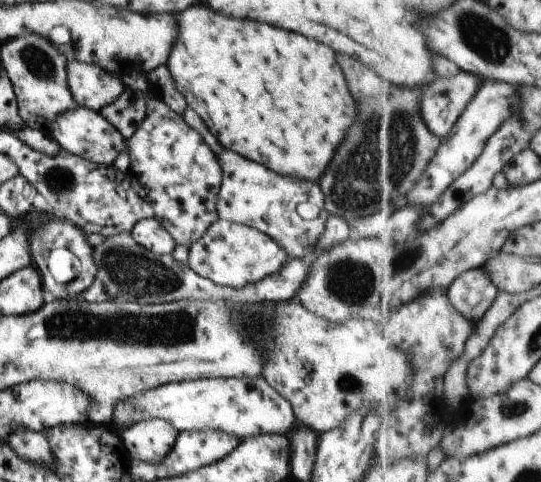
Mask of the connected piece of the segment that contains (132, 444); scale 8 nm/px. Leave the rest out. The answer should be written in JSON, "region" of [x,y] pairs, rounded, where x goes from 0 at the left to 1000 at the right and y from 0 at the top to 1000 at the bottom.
{"region":[[[277,867],[250,878],[222,900],[242,952],[294,959],[320,929],[329,892],[296,867]]]}

